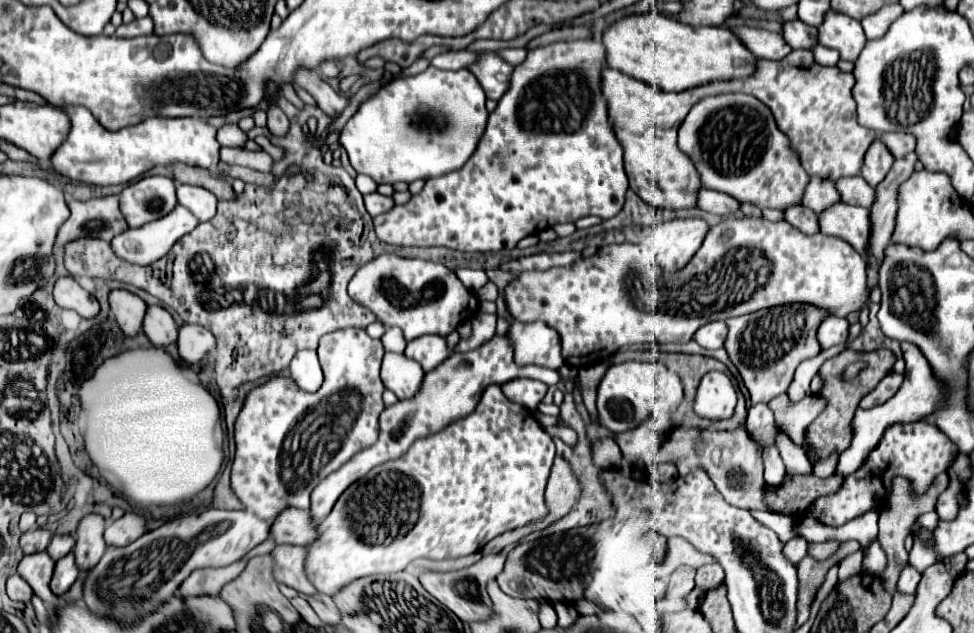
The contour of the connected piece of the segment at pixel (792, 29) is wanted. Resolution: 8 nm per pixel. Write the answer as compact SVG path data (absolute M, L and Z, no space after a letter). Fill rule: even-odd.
M796 19L784 23L784 39L792 49L814 49L818 45L818 29Z

